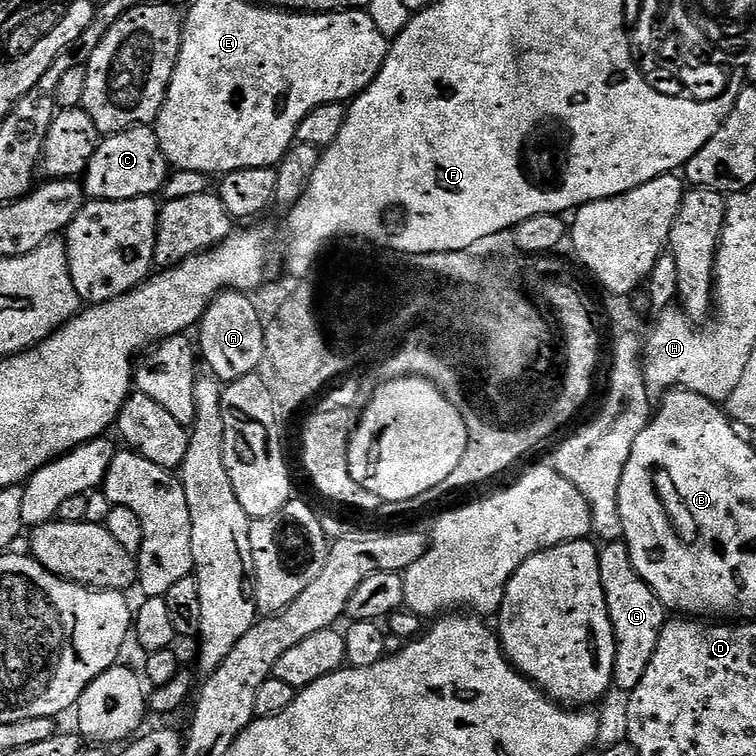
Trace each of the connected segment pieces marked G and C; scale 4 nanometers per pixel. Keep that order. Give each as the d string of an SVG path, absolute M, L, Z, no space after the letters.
M623 539L605 543L600 548L600 569L602 590L606 594L606 606L616 639L612 682L617 689L621 688L624 694L630 694L636 689L638 682L642 682L642 674L646 674L650 658L654 658L660 631L666 623L666 609L652 587L638 574L628 545Z
M148 126L126 128L123 132L105 135L94 150L88 168L82 173L82 187L85 197L93 200L129 200L139 196L155 197L164 187L170 175L170 165L155 131Z

